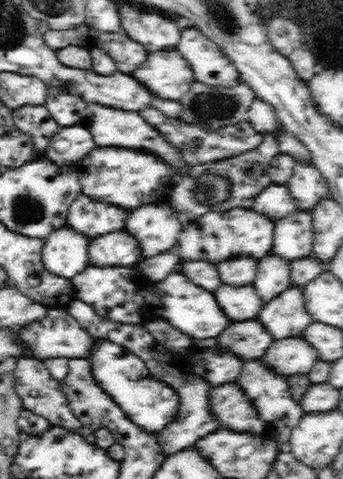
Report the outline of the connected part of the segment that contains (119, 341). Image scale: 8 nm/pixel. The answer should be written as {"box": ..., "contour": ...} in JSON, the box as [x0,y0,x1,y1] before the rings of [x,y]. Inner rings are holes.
{"box":[66,300,221,456],"contour":[[[73,300],[70,306],[66,309],[73,318],[77,319],[81,326],[97,339],[109,340],[117,345],[123,346],[128,351],[133,352],[137,357],[146,361],[149,374],[155,379],[164,381],[169,387],[172,387],[178,394],[181,405],[177,419],[172,421],[167,427],[164,427],[158,435],[160,436],[161,447],[167,456],[191,447],[203,439],[205,435],[219,431],[221,425],[219,421],[213,417],[211,413],[211,401],[209,401],[209,391],[211,385],[207,381],[203,381],[201,377],[197,377],[191,371],[192,355],[195,353],[194,348],[186,350],[185,353],[176,353],[171,351],[168,347],[163,347],[147,330],[144,321],[139,324],[125,324],[115,322],[105,316],[99,315],[95,308],[88,303],[81,300]],[[189,361],[189,363],[187,363]]]}

